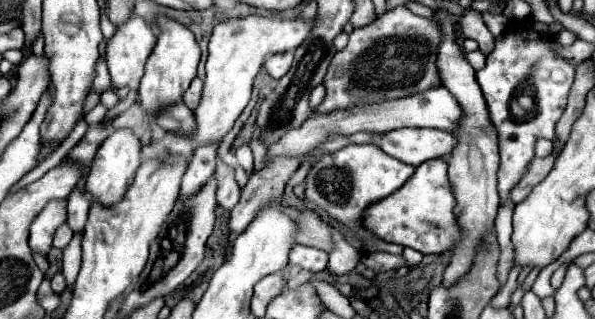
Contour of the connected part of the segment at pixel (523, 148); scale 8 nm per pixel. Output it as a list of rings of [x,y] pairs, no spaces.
[[[537,21],[515,23],[507,33],[497,37],[495,49],[487,55],[487,65],[477,71],[477,83],[487,101],[491,123],[499,131],[499,197],[501,207],[495,219],[495,229],[501,245],[501,261],[497,265],[497,279],[501,285],[507,281],[507,271],[511,267],[511,215],[513,203],[509,201],[509,191],[519,183],[527,165],[535,157],[533,147],[539,137],[553,139],[555,125],[567,107],[567,95],[573,85],[573,65],[557,59],[547,45],[551,31]]]

